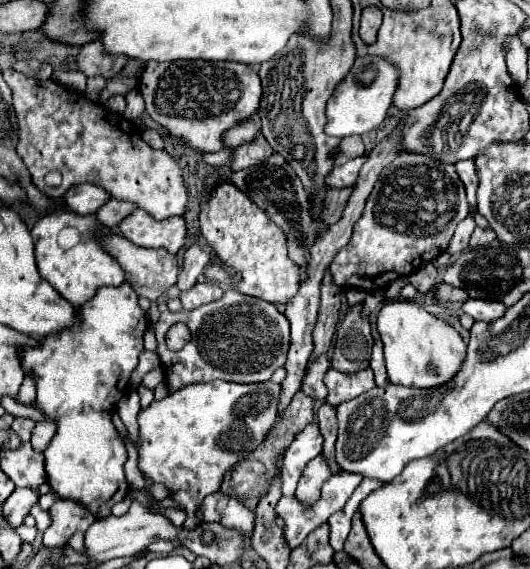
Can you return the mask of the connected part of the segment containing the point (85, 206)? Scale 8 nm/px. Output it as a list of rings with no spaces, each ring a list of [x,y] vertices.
[[[85,183],[85,185],[77,185],[71,187],[65,195],[63,201],[65,205],[81,215],[95,215],[99,211],[99,207],[103,207],[103,203],[109,199],[109,193],[103,191],[103,187],[97,187],[93,183]]]

